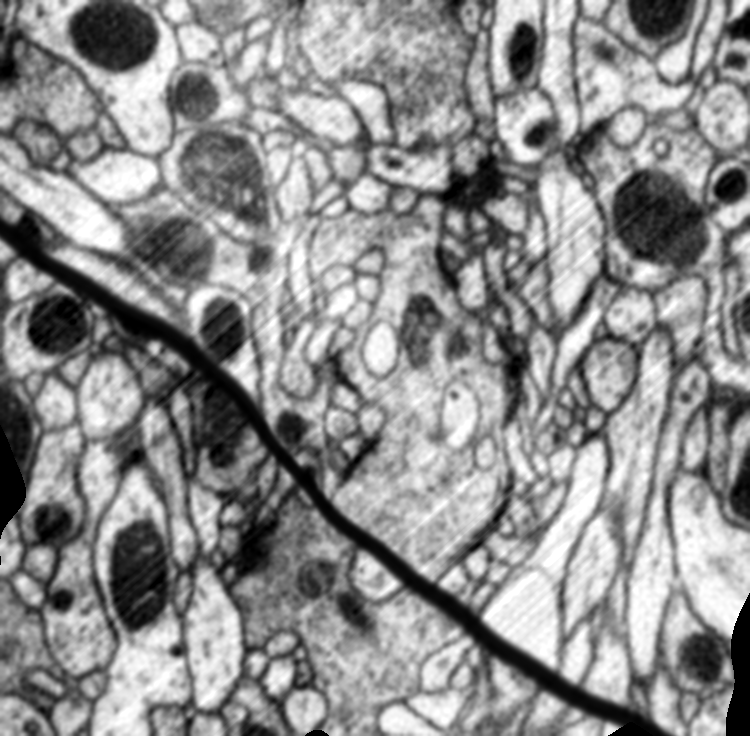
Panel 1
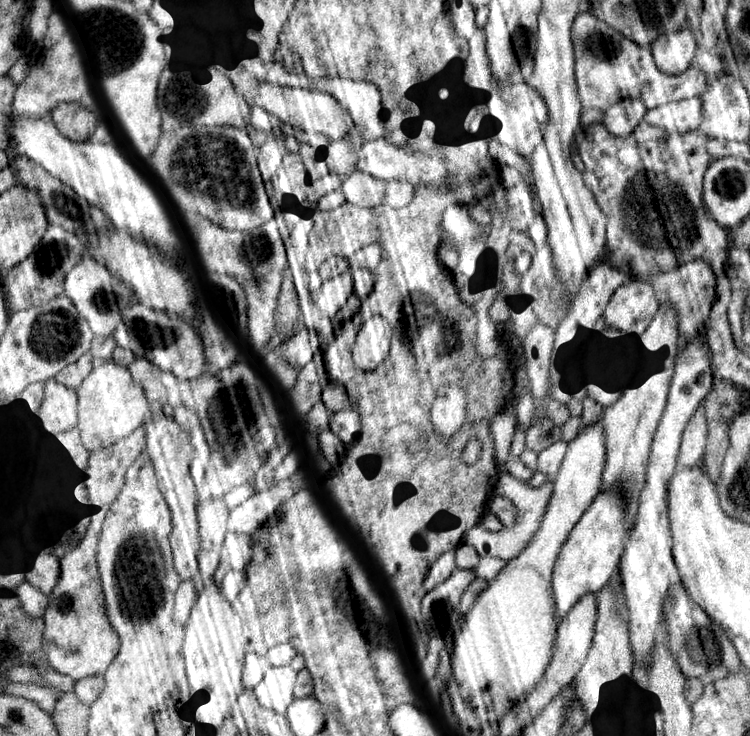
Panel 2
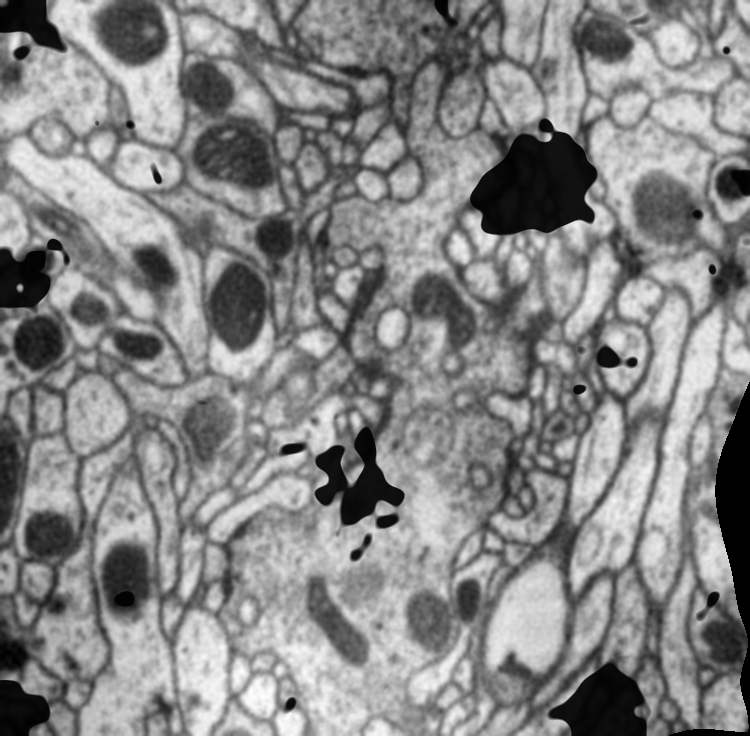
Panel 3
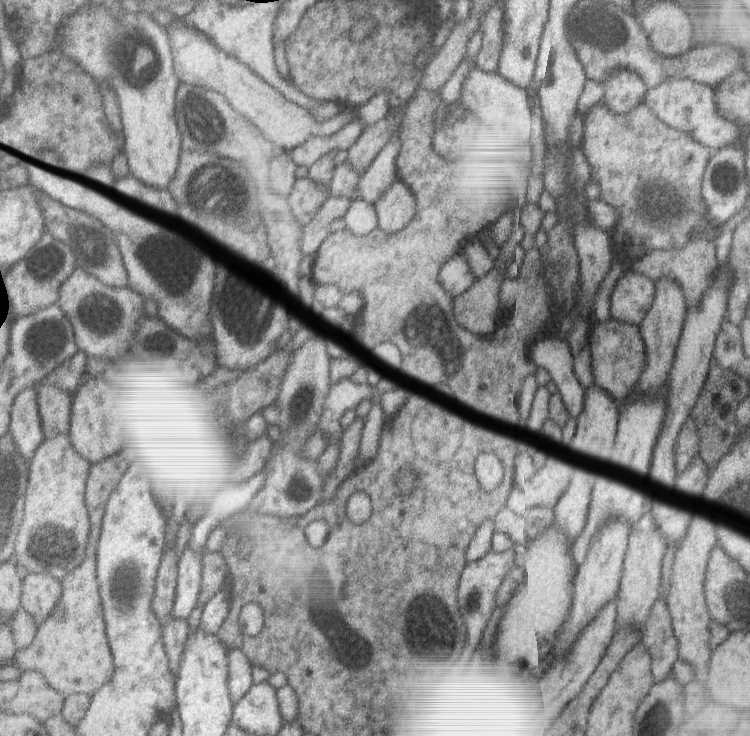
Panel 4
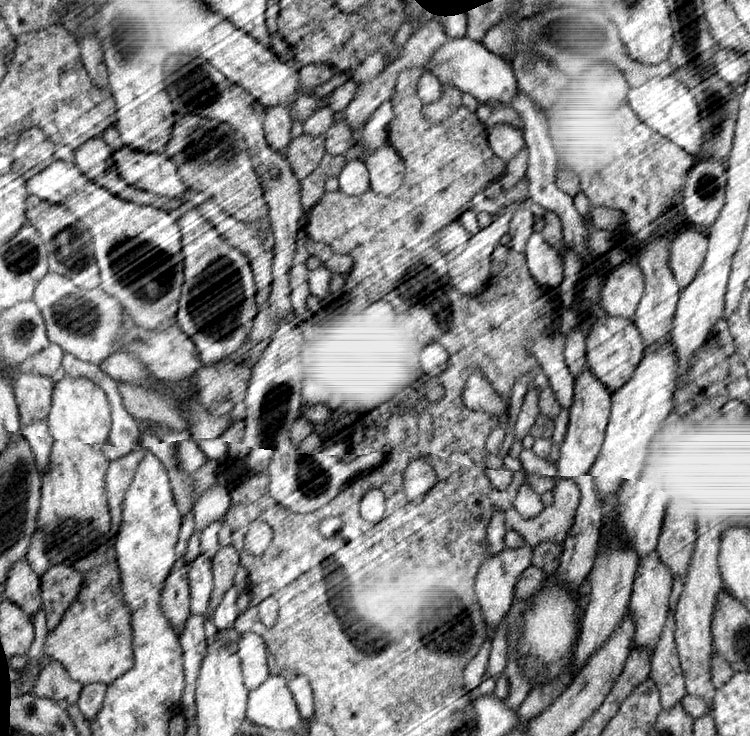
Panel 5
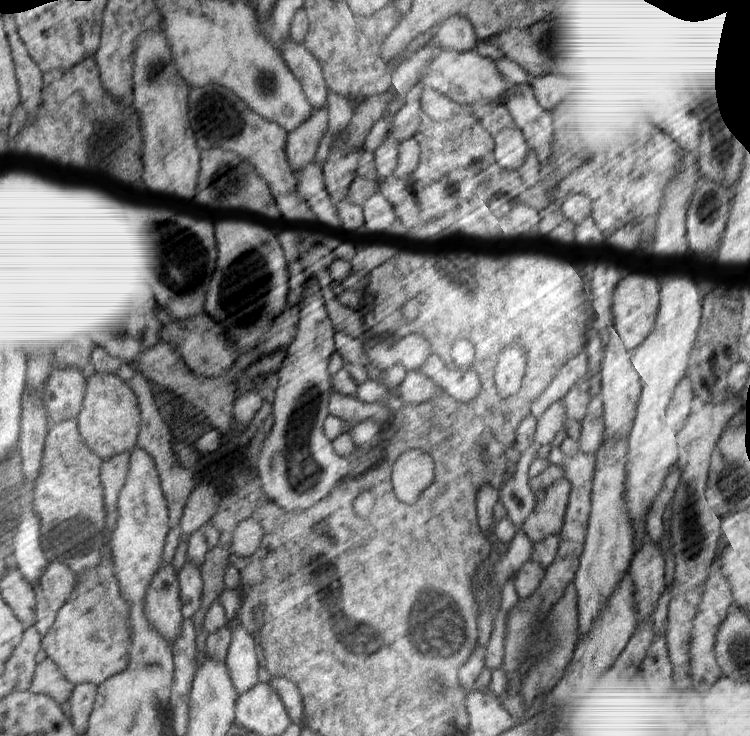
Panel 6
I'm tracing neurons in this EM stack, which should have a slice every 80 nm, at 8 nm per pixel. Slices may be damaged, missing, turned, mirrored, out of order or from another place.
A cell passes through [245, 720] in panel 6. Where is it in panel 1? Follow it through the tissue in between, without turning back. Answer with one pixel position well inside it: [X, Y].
[279, 679]

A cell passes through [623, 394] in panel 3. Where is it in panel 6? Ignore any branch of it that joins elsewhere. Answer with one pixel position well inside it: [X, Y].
[636, 299]

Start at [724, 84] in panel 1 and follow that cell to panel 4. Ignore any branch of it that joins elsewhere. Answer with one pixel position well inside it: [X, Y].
[736, 98]

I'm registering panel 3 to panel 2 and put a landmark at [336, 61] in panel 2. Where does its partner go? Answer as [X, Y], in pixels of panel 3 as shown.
[347, 55]

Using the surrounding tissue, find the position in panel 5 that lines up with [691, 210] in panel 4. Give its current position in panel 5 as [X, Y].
[678, 212]

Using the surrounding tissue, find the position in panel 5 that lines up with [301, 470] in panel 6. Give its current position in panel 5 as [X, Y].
[310, 471]

